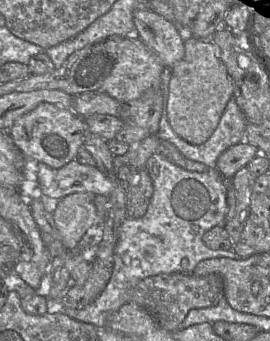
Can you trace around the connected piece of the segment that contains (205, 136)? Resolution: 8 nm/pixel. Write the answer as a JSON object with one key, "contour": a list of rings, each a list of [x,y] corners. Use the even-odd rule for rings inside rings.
{"contour":[[[193,36],[184,40],[182,60],[171,68],[167,100],[167,117],[172,129],[192,145],[205,143],[216,129],[228,101],[233,97],[233,84],[211,40]]]}

